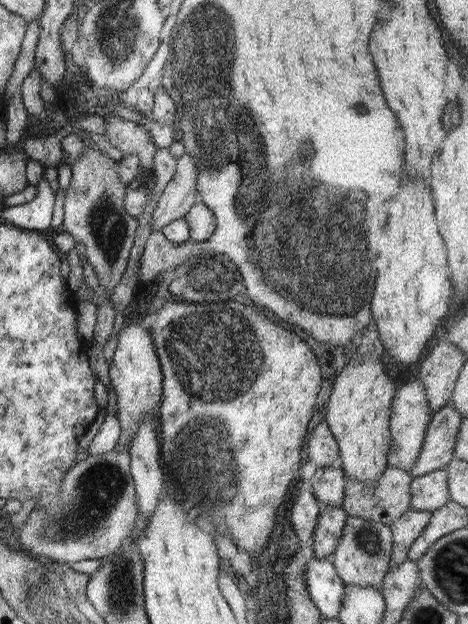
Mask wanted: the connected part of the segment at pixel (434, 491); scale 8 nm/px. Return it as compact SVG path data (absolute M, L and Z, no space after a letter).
M446 470L413 477L410 485L411 509L433 512L450 502Z

